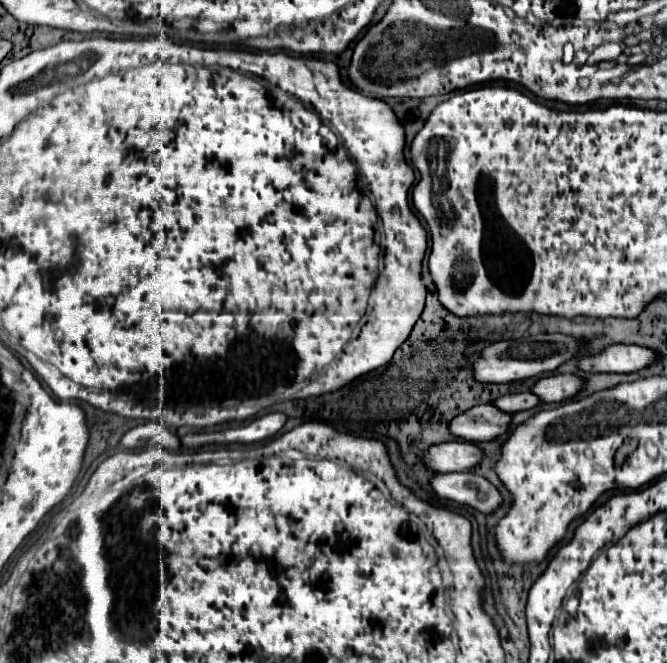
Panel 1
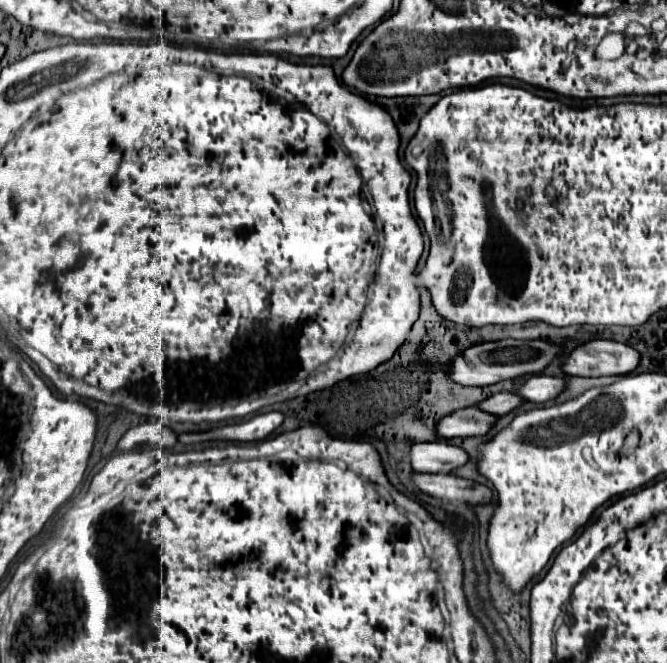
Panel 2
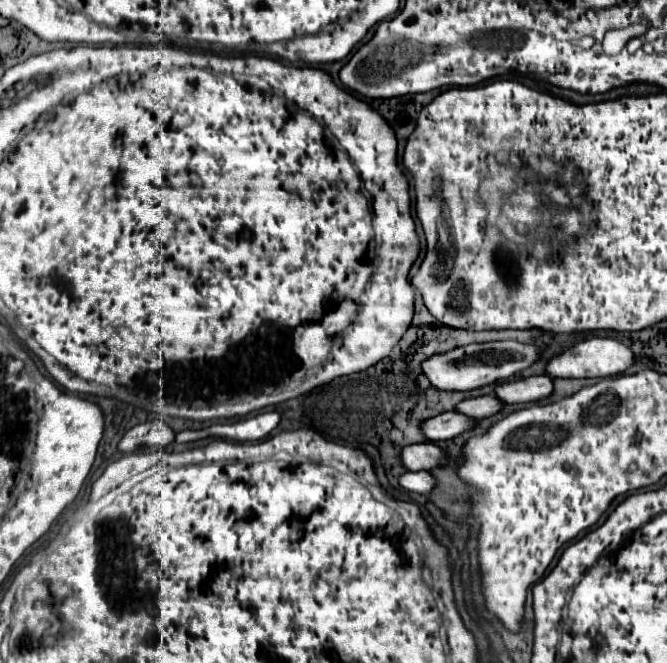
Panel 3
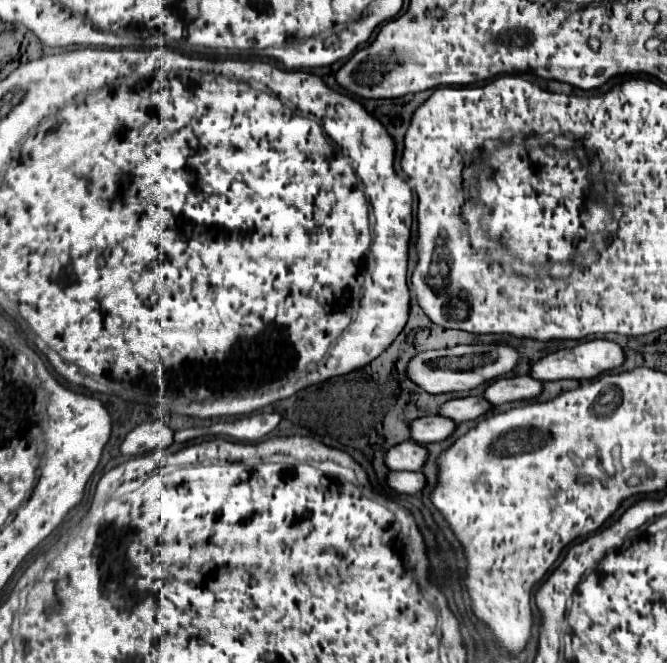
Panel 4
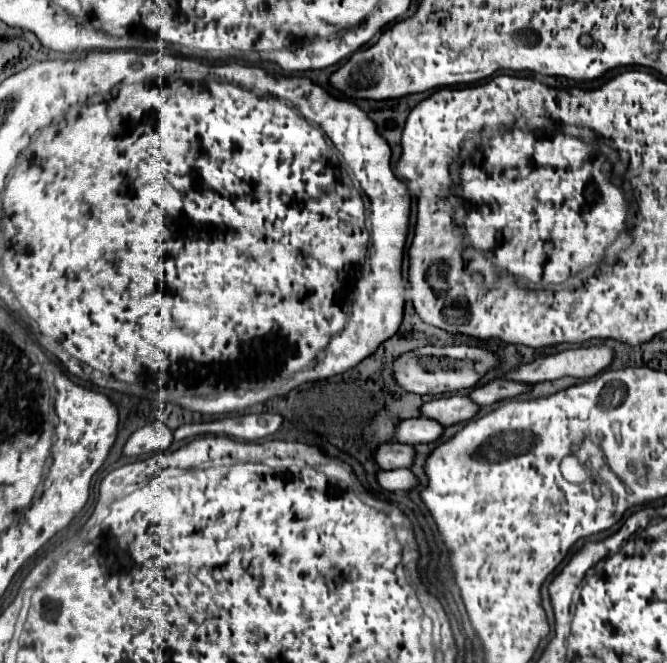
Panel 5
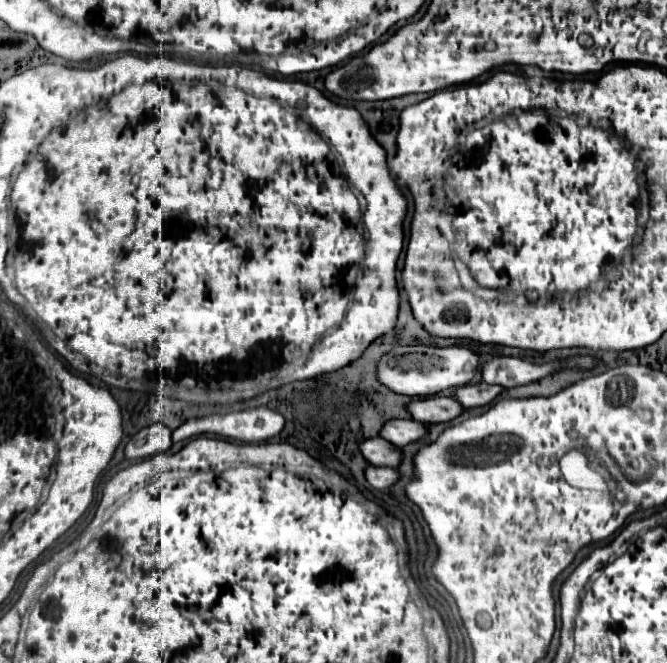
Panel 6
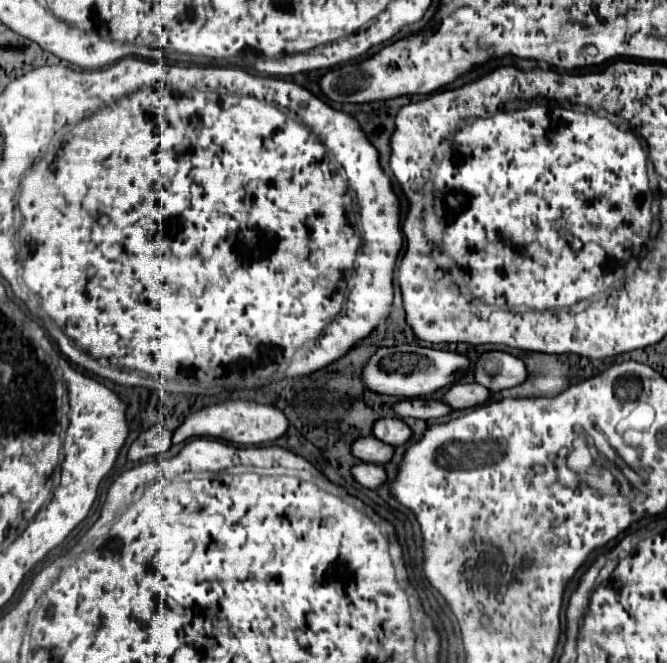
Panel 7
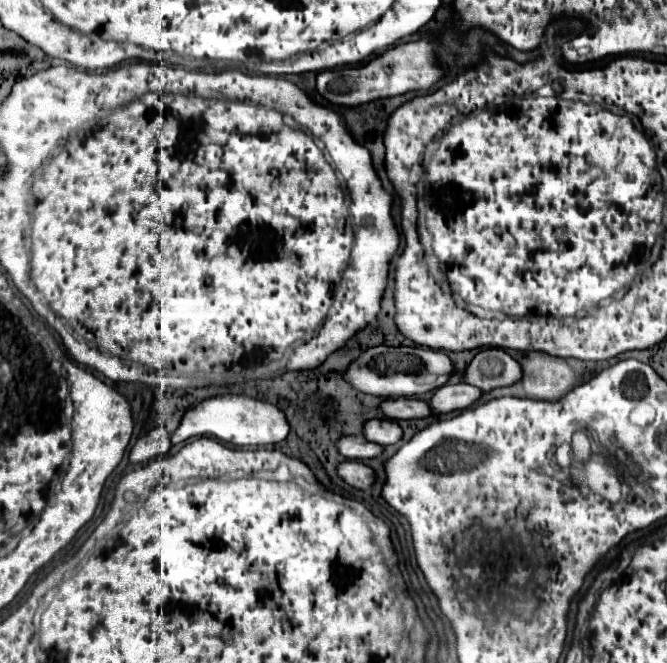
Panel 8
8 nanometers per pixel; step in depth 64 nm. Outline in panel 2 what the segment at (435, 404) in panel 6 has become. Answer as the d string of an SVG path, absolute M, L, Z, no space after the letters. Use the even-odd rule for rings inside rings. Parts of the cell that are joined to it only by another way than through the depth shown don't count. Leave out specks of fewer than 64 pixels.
M500 392L496 396L490 396L490 398L474 404L474 408L482 410L482 412L488 412L488 414L502 416L502 414L508 414L510 410L514 410L518 404L522 404L522 398L518 398L512 392Z

